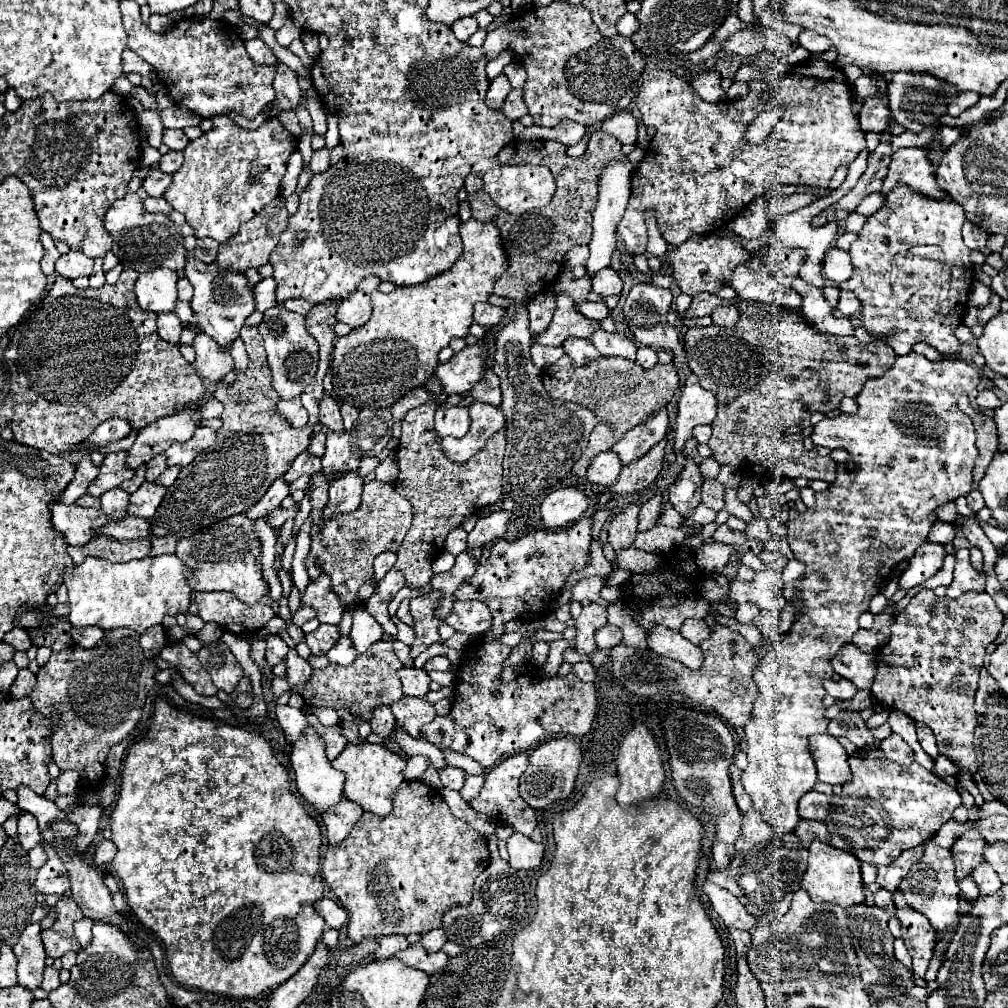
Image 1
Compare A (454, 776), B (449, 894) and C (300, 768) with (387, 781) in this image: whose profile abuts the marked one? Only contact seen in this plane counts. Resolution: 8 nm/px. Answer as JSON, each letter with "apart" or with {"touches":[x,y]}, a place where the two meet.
{"A":"apart","B":{"touches":[392,803]},"C":{"touches":[344,777]}}

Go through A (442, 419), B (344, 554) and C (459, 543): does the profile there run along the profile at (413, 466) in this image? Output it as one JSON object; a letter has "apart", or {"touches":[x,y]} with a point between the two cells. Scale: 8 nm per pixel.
{"A":{"touches":[433,427]},"B":{"touches":[412,512]},"C":{"touches":[448,534]}}

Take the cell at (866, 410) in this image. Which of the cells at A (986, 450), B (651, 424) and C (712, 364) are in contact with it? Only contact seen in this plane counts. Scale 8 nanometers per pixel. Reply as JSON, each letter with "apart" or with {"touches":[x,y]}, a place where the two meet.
{"A":{"touches":[976,449]},"B":"apart","C":{"touches":[882,374]}}

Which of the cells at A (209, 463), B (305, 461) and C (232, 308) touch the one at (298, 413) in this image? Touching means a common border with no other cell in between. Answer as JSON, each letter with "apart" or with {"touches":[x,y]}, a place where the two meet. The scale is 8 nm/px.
{"A":{"touches":[287,421]},"B":"apart","C":"apart"}

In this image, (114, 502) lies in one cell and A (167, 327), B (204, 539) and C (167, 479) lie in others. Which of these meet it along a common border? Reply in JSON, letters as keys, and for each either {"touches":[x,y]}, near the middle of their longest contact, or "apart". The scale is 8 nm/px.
{"A":"apart","B":"apart","C":"apart"}

